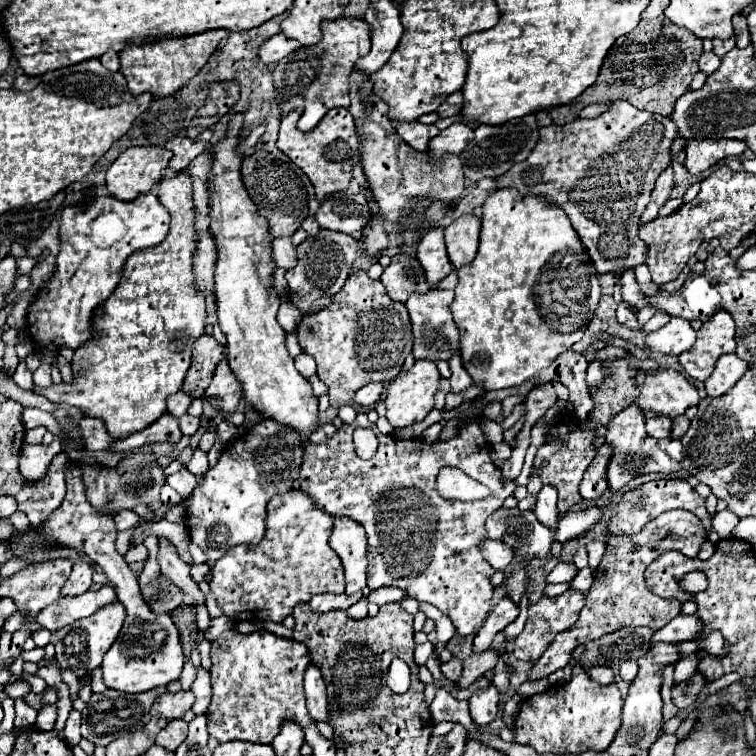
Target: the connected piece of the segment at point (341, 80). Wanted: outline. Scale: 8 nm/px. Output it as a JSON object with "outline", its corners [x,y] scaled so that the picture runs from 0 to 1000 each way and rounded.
{"outline":[[[451,22],[451,25],[443,25],[443,28],[427,28],[425,41],[427,41],[427,54],[422,54],[419,60],[411,60],[411,62],[393,65],[390,70],[380,73],[374,81],[369,81],[364,86],[364,94],[361,94],[364,112],[374,123],[374,134],[369,134],[372,147],[385,147],[385,144],[393,144],[393,142],[401,144],[401,152],[396,157],[396,171],[398,173],[411,173],[427,157],[427,152],[435,144],[462,142],[464,139],[464,131],[462,131],[462,99],[467,94],[470,81],[478,73],[485,73],[488,65],[491,65],[491,33],[483,30],[480,25],[472,25],[472,22],[459,22],[456,25],[456,22]]]}

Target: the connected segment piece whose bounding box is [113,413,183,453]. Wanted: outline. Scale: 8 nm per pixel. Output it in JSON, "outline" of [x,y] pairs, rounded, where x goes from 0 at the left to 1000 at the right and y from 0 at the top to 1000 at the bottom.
{"outline":[[[218,546],[210,557],[205,557],[194,567],[181,570],[173,578],[157,581],[157,586],[152,589],[149,597],[168,599],[173,594],[184,594],[189,589],[202,589],[202,586],[237,586],[239,578],[242,578],[242,573],[237,570],[234,554],[229,549],[224,549],[224,546]]]}

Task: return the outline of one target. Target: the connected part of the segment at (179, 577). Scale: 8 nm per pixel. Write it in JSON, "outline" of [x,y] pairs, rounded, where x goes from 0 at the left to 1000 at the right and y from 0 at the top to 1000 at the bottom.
{"outline":[[[210,710],[210,731],[208,731],[208,742],[213,747],[213,758],[221,761],[231,774],[237,774],[250,795],[271,795],[271,787],[266,784],[263,774],[250,763],[250,747],[242,745],[231,729],[231,721],[218,713]]]}

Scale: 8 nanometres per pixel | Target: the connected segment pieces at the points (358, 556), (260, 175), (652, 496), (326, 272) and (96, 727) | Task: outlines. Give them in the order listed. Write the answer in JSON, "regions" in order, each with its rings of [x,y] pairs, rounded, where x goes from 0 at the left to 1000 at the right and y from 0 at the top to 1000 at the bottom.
{"regions":[[[[443,687],[443,697],[435,713],[438,724],[454,742],[456,766],[459,766],[459,787],[470,787],[483,779],[485,766],[485,710],[483,700],[464,687]]],[[[337,200],[332,208],[321,210],[319,221],[321,242],[329,253],[329,261],[340,271],[343,282],[356,292],[361,313],[385,313],[409,284],[409,261],[403,250],[403,229],[388,218],[366,210],[356,200]]],[[[885,631],[864,634],[864,636],[856,636],[856,639],[835,647],[835,649],[829,649],[821,657],[821,663],[816,665],[816,671],[811,673],[803,702],[808,708],[840,708],[858,689],[864,689],[866,684],[872,684],[874,679],[880,679],[885,673],[909,673],[909,676],[917,676],[927,687],[933,702],[940,702],[940,679],[933,673],[933,660],[925,657],[925,652],[906,634],[885,634]]],[[[422,306],[417,313],[406,313],[393,327],[393,337],[396,337],[393,353],[377,361],[382,372],[382,385],[385,385],[382,390],[393,406],[411,406],[417,396],[430,390],[443,390],[451,385],[459,366],[464,364],[467,345],[478,337],[478,327],[475,327],[475,319],[470,319],[464,311]]],[[[221,909],[200,911],[200,917],[181,917],[181,919],[157,917],[157,914],[149,914],[149,911],[142,911],[134,919],[120,919],[112,938],[107,940],[107,946],[110,946],[107,972],[112,978],[118,978],[120,983],[126,983],[126,985],[142,988],[147,980],[152,980],[152,978],[157,978],[163,972],[171,972],[176,967],[189,964],[189,959],[194,959],[194,954],[200,951],[197,940],[200,940],[200,933],[202,933],[205,922],[210,917],[216,917],[216,914],[221,914]]]]}

